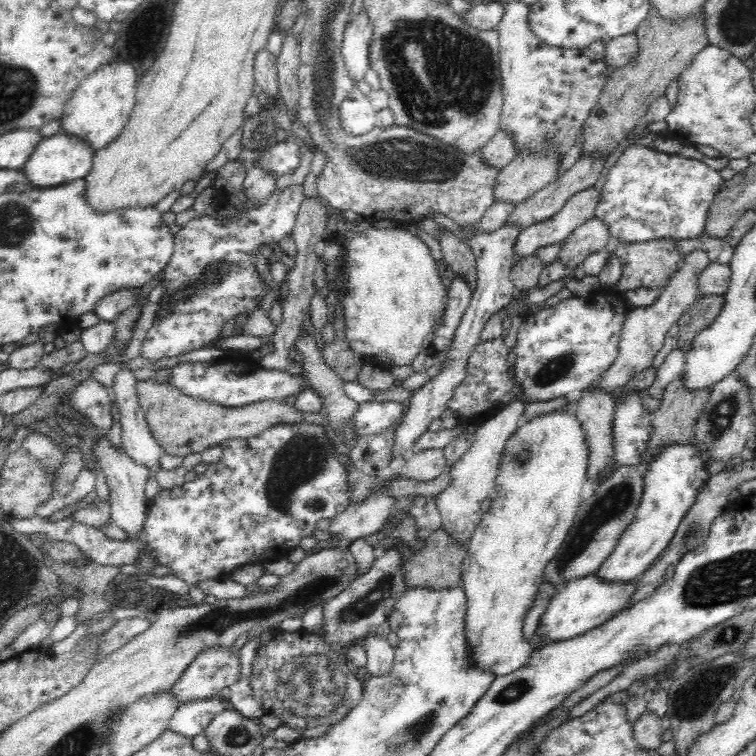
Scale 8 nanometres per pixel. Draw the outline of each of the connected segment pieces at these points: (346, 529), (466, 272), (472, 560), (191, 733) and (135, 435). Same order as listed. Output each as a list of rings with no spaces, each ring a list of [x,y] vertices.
[[[374,493],[365,499],[350,503],[342,514],[330,520],[329,531],[332,535],[336,535],[334,540],[350,539],[356,541],[360,538],[368,537],[369,535],[376,534],[380,528],[386,523],[388,514],[394,508],[395,500],[390,493]]]
[[[451,231],[441,233],[438,242],[443,254],[442,262],[449,264],[456,275],[464,277],[470,285],[470,291],[473,291],[477,279],[477,266],[472,249]]]
[[[550,412],[544,416],[537,416],[534,420],[522,421],[519,428],[509,437],[501,457],[499,465],[499,473],[494,482],[493,492],[490,496],[491,505],[489,511],[484,513],[482,520],[475,528],[474,534],[469,542],[467,556],[462,560],[462,568],[460,568],[460,582],[464,587],[464,595],[466,595],[466,603],[468,603],[468,610],[466,610],[466,618],[464,618],[464,635],[468,637],[468,645],[470,645],[470,657],[474,661],[474,665],[478,665],[484,671],[492,671],[495,678],[506,676],[519,668],[522,668],[532,656],[533,648],[528,640],[524,639],[522,634],[522,623],[527,615],[528,610],[532,608],[532,603],[535,600],[540,584],[544,582],[543,574],[546,564],[556,557],[558,550],[565,544],[568,532],[572,528],[572,522],[578,512],[579,504],[582,502],[580,492],[583,489],[587,480],[588,471],[588,456],[589,449],[585,433],[581,428],[580,422],[576,419],[575,414],[569,412]]]
[[[219,696],[204,699],[191,699],[188,704],[180,705],[176,712],[169,718],[167,729],[177,732],[186,738],[192,739],[196,734],[200,734],[210,724],[210,720],[220,714],[227,707],[227,702]]]
[[[121,362],[119,371],[115,374],[111,382],[111,394],[114,402],[120,409],[120,423],[122,423],[122,445],[123,450],[130,456],[137,464],[147,466],[151,471],[151,477],[156,478],[158,470],[162,470],[159,460],[163,456],[161,447],[151,434],[149,425],[147,424],[144,412],[138,401],[138,393],[136,393],[136,377],[134,373],[128,369],[126,362]]]

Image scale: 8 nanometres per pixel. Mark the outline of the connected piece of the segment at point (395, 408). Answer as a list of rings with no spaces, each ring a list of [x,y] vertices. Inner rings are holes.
[[[362,402],[352,416],[355,422],[354,432],[357,438],[378,434],[392,424],[400,422],[407,406],[402,402]]]

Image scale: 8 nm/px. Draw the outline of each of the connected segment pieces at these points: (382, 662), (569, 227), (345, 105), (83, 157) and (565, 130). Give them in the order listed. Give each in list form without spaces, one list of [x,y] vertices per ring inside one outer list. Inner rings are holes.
[[[372,634],[362,638],[362,643],[367,654],[365,666],[367,672],[370,672],[372,677],[386,675],[390,672],[395,649],[388,643],[387,637]]]
[[[594,186],[586,188],[571,196],[552,218],[523,228],[516,236],[514,254],[530,256],[539,248],[563,241],[575,228],[594,217],[600,193]]]
[[[358,86],[345,96],[339,104],[339,119],[342,128],[348,135],[364,138],[376,126],[376,111],[368,96]]]
[[[65,132],[43,138],[23,166],[23,173],[36,188],[54,187],[84,179],[93,165],[93,150],[87,141]]]
[[[506,2],[498,23],[501,61],[502,112],[499,128],[510,133],[516,152],[542,151],[547,148],[563,158],[581,134],[583,124],[596,106],[609,68],[600,53],[588,49],[550,47],[529,27],[529,6]]]

